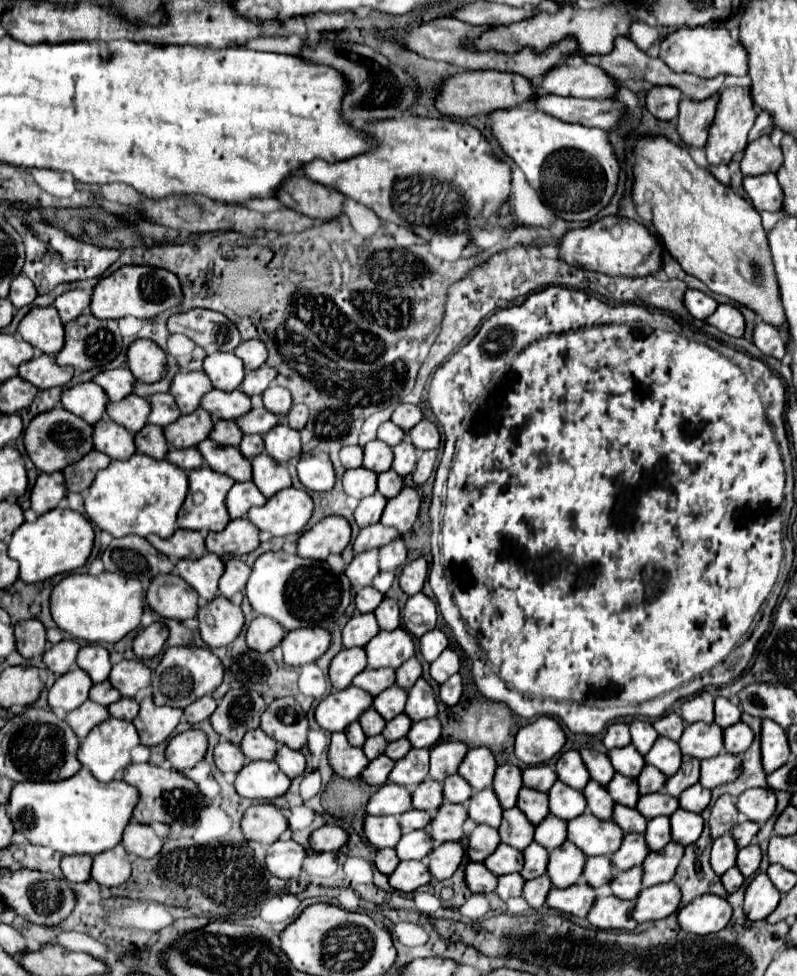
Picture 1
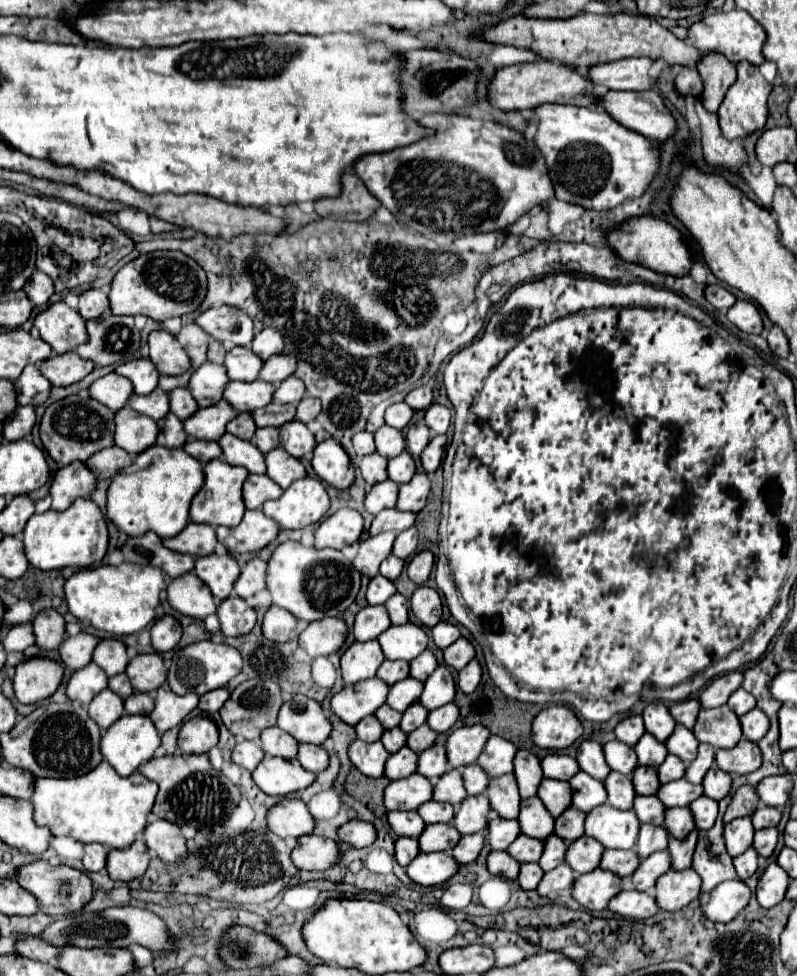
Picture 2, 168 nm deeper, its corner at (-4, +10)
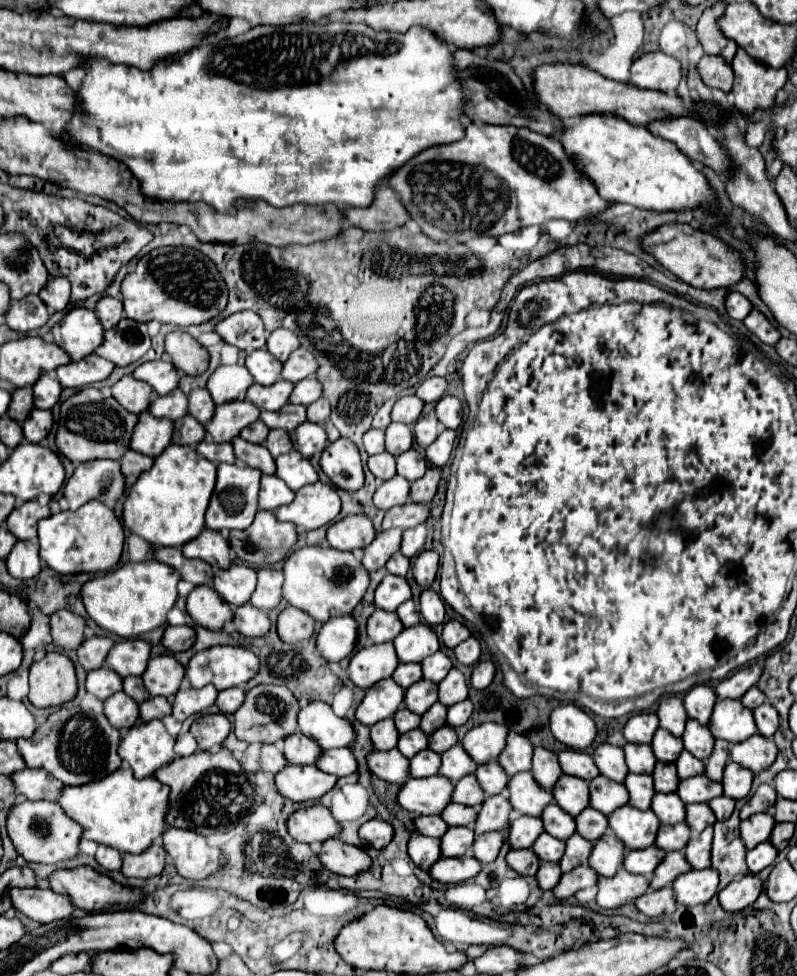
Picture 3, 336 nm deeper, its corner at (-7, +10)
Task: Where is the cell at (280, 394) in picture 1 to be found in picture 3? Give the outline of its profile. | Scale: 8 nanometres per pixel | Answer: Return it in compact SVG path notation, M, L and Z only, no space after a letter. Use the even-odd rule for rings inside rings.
M310 376L310 378L304 378L302 382L298 382L294 386L288 402L290 404L304 404L304 406L308 406L314 400L318 400L320 396L322 396L322 386L320 386L320 382L314 376Z

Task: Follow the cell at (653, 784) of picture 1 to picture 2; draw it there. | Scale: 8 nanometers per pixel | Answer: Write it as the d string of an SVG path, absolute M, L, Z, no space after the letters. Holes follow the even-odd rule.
M669 754L665 758L665 762L659 766L659 778L661 778L663 784L667 784L667 782L673 782L673 780L683 778L685 776L685 770L687 770L685 762L681 758Z

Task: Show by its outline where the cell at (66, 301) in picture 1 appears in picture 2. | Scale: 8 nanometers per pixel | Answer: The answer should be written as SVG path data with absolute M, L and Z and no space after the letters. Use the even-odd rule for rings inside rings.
M87 290L79 296L79 312L85 320L95 320L101 318L101 314L109 308L109 296L101 290Z

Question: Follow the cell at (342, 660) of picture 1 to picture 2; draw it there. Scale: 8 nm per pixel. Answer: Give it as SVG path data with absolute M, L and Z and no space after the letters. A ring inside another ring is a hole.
M377 640L353 642L341 656L341 672L345 684L357 684L361 680L373 678L383 660L385 656Z

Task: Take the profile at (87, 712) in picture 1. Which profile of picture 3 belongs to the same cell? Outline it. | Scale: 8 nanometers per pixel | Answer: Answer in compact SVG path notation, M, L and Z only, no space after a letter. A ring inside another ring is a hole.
M116 692L104 700L104 714L118 730L128 730L138 720L138 704L124 692Z

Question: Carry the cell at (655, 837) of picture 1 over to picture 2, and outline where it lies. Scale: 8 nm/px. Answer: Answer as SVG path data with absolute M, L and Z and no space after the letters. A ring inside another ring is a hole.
M669 808L665 826L671 832L671 836L685 838L695 828L695 820L693 820L693 814L689 808Z

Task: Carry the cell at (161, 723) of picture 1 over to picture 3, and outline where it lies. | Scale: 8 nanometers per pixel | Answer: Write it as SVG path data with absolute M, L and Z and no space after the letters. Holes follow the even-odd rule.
M208 684L200 690L192 690L192 688L178 690L174 696L174 702L172 702L172 716L178 722L184 722L188 716L200 714L206 708L210 708L216 702L216 694L218 694L218 690L212 684Z

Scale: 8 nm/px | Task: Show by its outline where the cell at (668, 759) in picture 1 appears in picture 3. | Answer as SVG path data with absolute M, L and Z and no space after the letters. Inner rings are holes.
M688 720L686 722L686 730L684 730L684 748L696 756L698 760L706 760L712 752L712 746L714 746L714 738L708 730L708 726L702 726L698 724L696 720Z

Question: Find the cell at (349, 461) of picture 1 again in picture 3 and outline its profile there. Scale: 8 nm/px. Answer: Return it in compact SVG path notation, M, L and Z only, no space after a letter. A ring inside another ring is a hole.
M368 430L362 438L364 442L364 450L372 456L372 454L380 454L384 452L384 430Z

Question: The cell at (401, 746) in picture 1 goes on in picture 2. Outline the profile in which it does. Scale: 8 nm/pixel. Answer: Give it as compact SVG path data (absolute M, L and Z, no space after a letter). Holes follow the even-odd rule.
M427 724L425 726L419 726L417 730L413 730L407 738L407 746L415 752L423 752L427 748L431 748L435 744L435 738L437 738L437 732L431 730Z

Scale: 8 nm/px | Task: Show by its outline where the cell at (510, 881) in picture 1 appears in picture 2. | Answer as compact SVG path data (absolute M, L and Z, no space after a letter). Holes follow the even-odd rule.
M523 864L517 882L523 890L535 890L539 886L541 878L543 878L543 870L539 864Z

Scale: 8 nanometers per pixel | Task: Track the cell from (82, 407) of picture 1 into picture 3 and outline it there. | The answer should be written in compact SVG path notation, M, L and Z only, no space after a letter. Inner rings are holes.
M124 376L112 386L112 396L120 402L120 406L130 410L132 414L140 414L142 410L148 408L150 394L152 388L146 382L136 380L132 376Z

